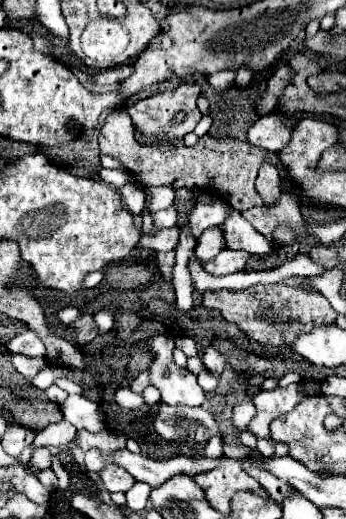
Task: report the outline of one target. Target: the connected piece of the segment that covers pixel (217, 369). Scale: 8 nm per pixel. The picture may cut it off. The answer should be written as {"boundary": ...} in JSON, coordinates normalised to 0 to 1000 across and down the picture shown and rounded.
{"boundary":[[[598,669],[598,672],[587,676],[587,688],[581,688],[581,692],[587,692],[598,715],[610,715],[610,719],[621,719],[621,723],[639,723],[645,703],[650,703],[650,692],[645,692],[645,684],[639,684],[621,669]]]}

